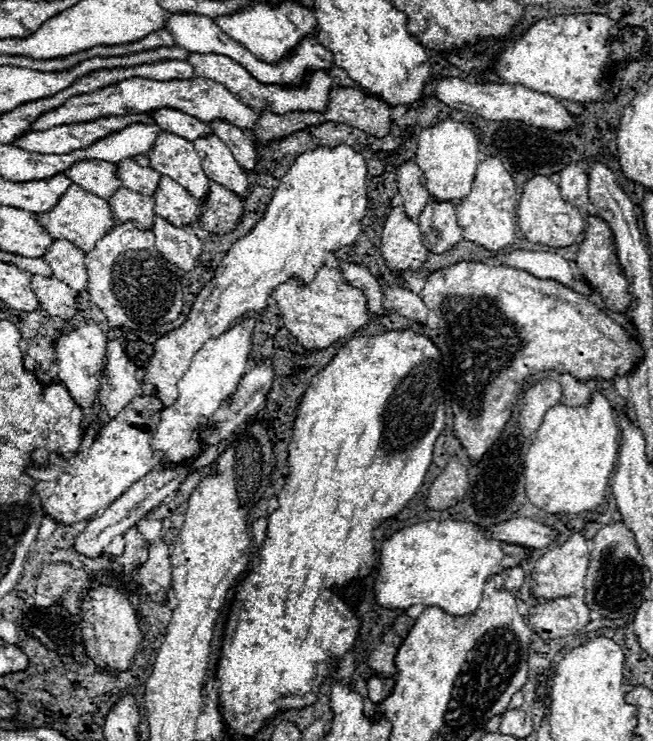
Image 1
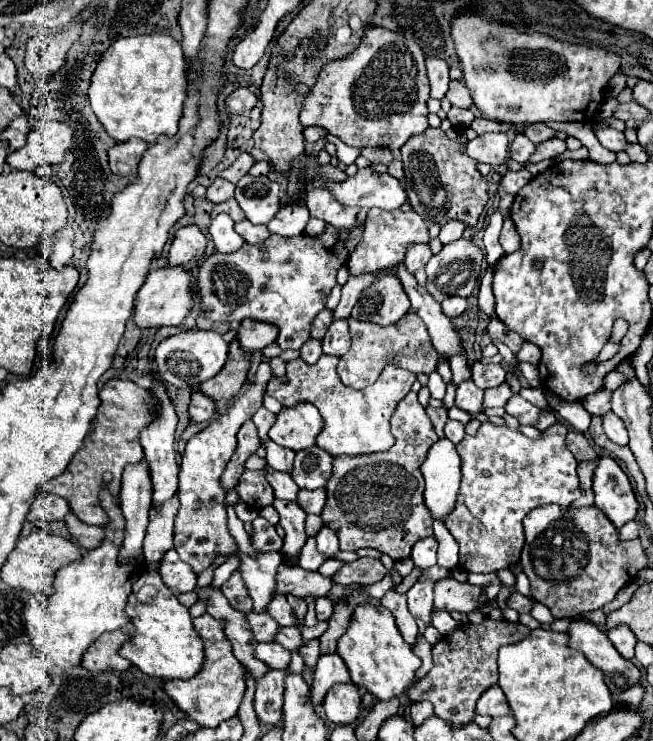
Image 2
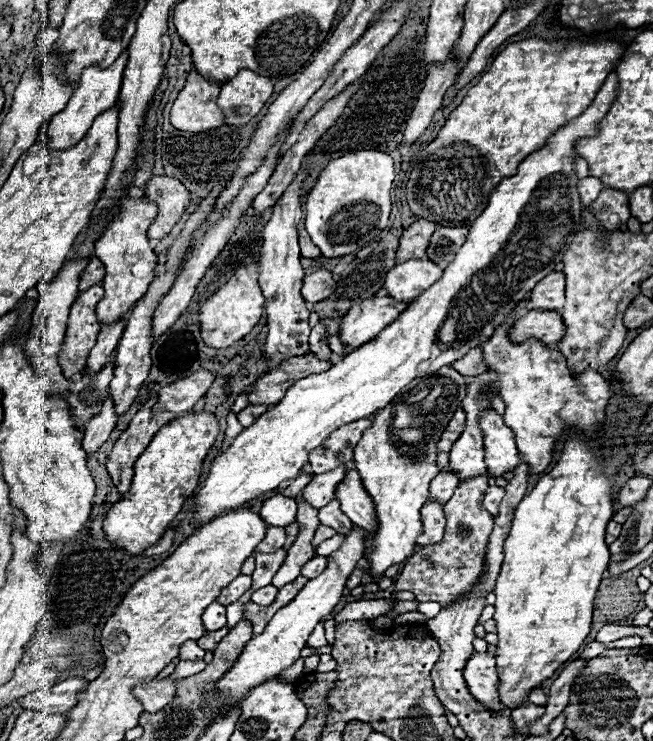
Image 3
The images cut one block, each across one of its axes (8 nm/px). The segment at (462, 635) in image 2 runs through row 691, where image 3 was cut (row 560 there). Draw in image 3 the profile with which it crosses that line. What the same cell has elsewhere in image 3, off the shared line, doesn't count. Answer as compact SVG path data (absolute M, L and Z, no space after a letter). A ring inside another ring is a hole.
M476 476L476 480L464 480L464 484L456 488L454 496L448 500L448 504L444 504L444 516L446 516L444 540L440 544L420 548L406 562L404 570L394 582L396 592L408 590L416 594L418 602L435 601L440 603L442 608L446 608L480 584L484 576L486 544L494 528L494 516L482 506L486 490L488 490L488 476Z

